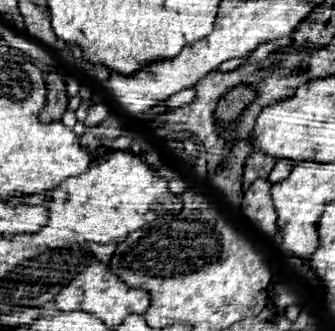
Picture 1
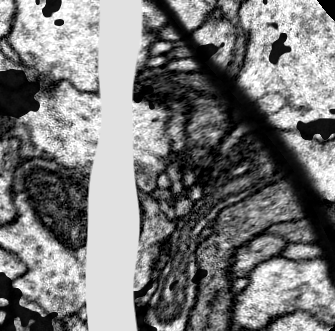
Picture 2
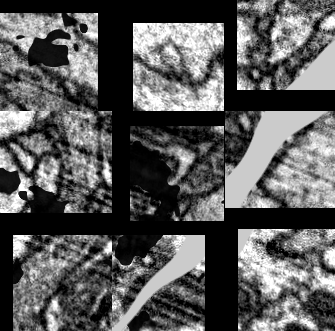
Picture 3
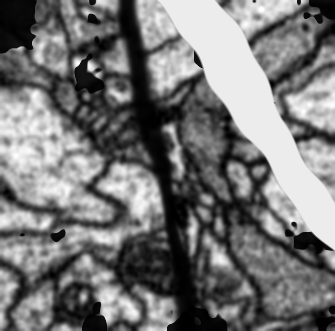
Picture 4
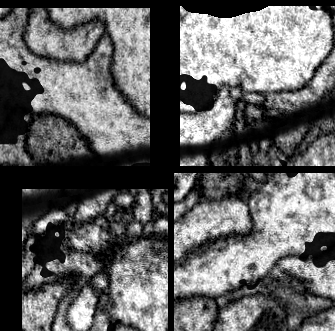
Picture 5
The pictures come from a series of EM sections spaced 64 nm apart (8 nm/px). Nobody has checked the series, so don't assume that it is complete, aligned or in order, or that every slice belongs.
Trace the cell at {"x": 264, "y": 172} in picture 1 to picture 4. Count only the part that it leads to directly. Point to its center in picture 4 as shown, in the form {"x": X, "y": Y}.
{"x": 249, "y": 151}

